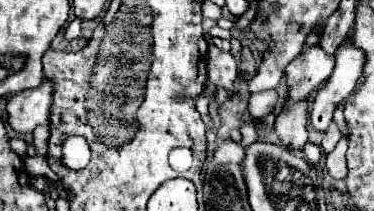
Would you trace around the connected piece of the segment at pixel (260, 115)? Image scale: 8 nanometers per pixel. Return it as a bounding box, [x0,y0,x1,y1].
[248,89,280,121]

